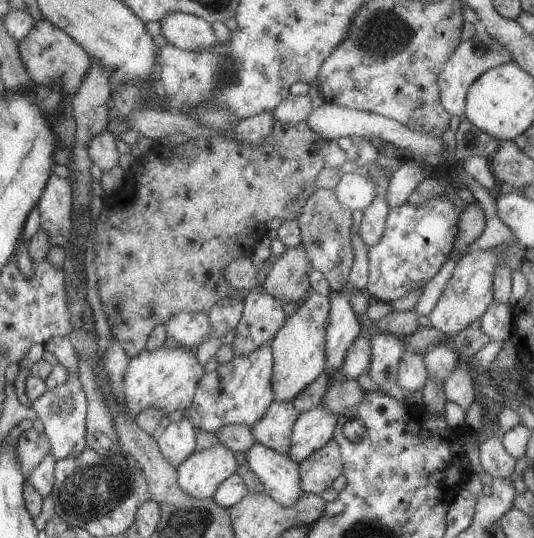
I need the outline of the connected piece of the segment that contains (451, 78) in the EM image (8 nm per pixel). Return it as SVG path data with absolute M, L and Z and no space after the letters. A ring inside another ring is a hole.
M483 29L466 41L461 41L459 46L451 53L441 72L438 74L438 87L440 92L441 106L450 114L459 118L464 116L464 106L469 85L475 82L487 69L511 61L512 58L507 50L496 40L487 34Z

